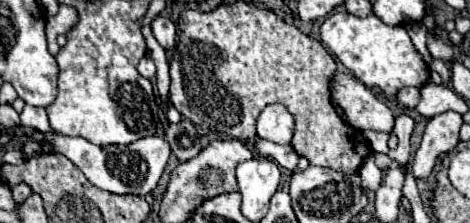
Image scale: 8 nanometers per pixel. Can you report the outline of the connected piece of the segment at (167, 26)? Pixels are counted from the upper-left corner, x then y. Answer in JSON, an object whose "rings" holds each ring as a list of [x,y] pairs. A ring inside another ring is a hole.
{"rings":[[[157,16],[157,18],[153,20],[151,28],[153,28],[153,34],[155,34],[157,42],[159,42],[165,50],[171,50],[171,48],[175,46],[175,36],[177,36],[177,34],[175,34],[175,24],[173,24],[169,18]]]}

